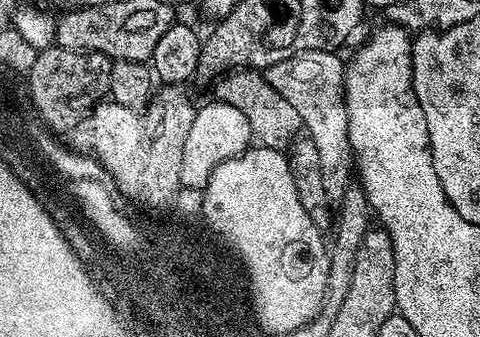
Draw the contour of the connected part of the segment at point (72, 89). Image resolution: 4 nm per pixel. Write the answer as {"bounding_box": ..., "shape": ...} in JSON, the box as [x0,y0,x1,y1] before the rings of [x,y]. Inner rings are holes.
{"bounding_box":[26,50,113,133],"shape":[[[41,50],[34,65],[26,72],[27,94],[37,101],[47,116],[44,127],[53,133],[71,132],[88,116],[89,111],[111,92],[110,73],[113,60],[93,51]]]}

